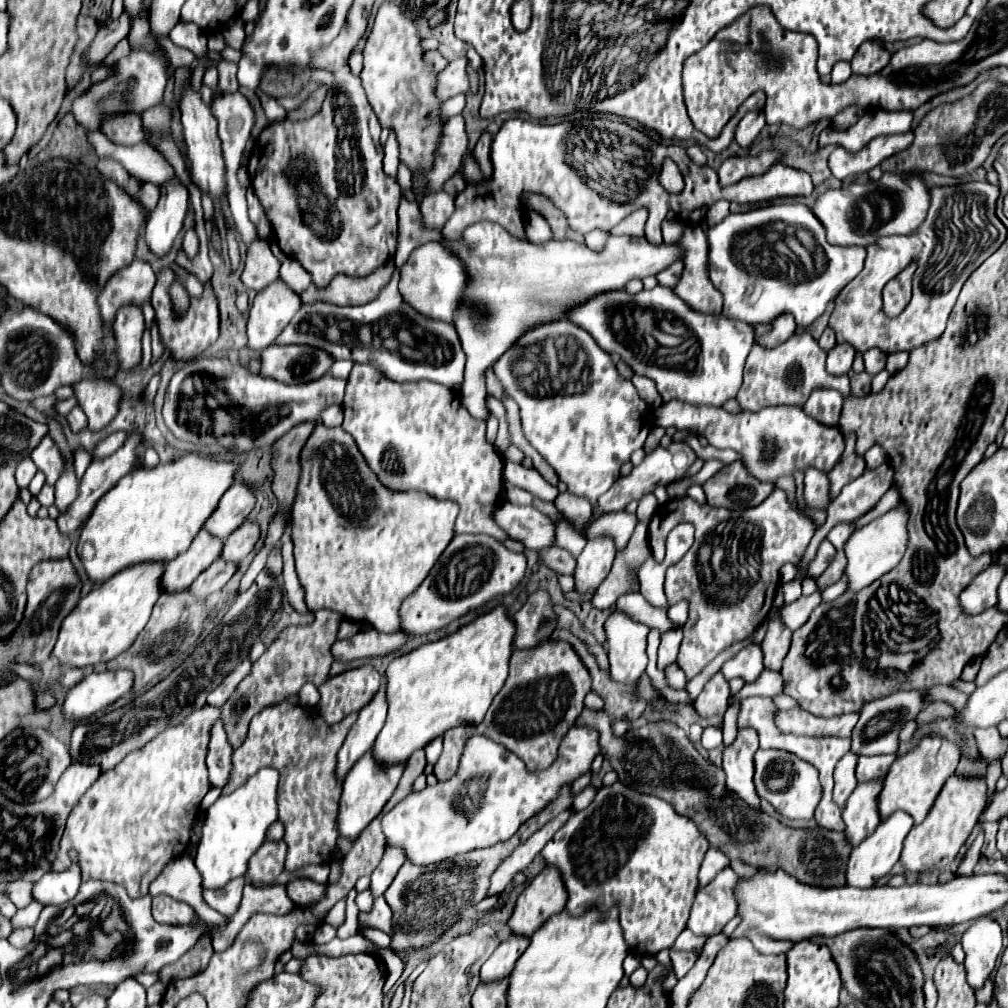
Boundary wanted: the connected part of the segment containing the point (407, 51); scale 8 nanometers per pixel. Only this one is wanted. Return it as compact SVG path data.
M384 2L376 14L374 26L364 46L364 68L360 78L380 124L396 130L400 142L400 160L408 164L412 172L432 164L432 154L438 148L438 136L446 120L438 116L440 102L434 96L436 72L424 64L422 54L424 50L420 48L414 22L408 20L394 2Z

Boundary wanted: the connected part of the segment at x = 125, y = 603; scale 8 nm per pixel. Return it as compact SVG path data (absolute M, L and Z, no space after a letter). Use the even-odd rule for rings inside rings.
M138 564L130 566L100 586L94 586L86 596L82 596L76 608L64 618L58 642L52 656L58 658L60 666L84 668L100 662L110 662L124 650L132 646L136 636L146 626L152 606L160 596L158 580L164 572L164 564Z

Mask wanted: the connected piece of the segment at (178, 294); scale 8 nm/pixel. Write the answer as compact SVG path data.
M176 280L176 284L170 288L170 294L174 296L172 300L174 300L174 306L176 308L186 308L188 306L188 292L186 292L186 288Z

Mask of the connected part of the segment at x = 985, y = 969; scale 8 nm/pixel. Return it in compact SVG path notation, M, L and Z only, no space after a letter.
M978 918L964 934L962 948L966 952L964 966L968 984L978 990L994 970L996 958L1002 952L1002 932L994 918Z

